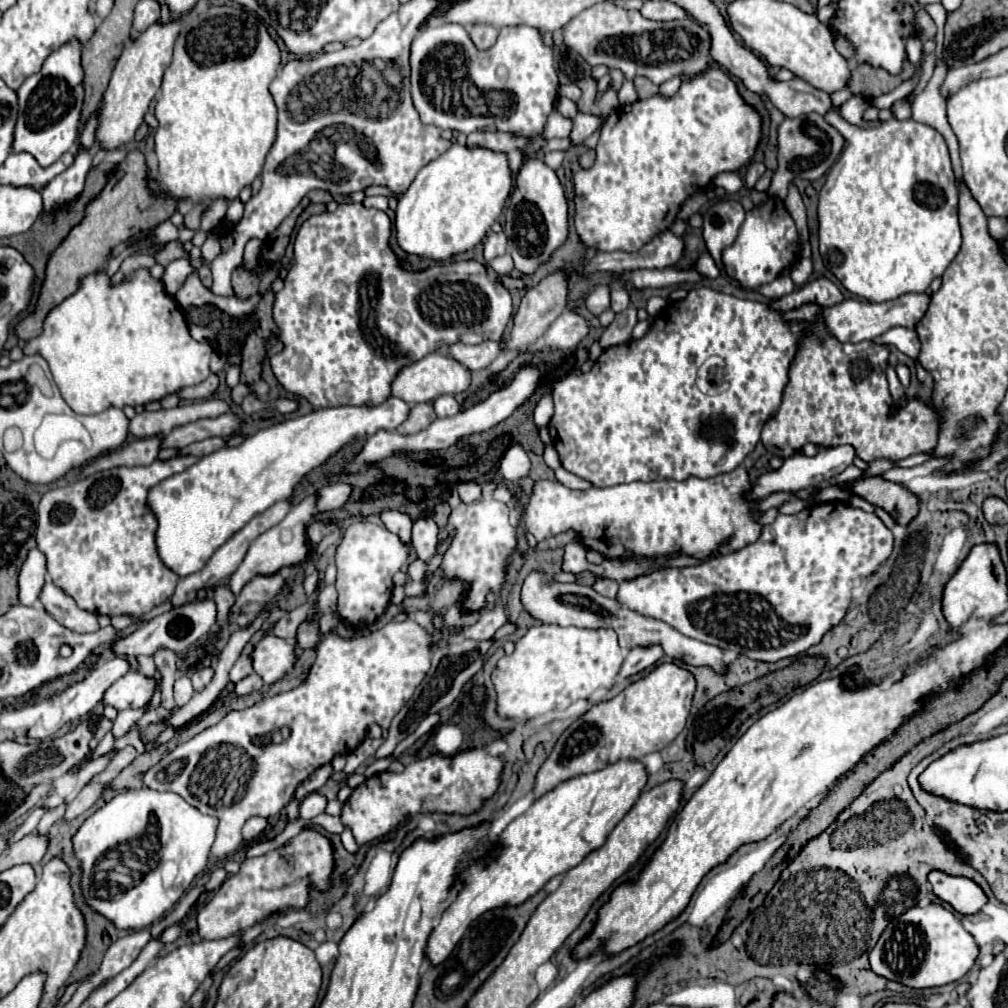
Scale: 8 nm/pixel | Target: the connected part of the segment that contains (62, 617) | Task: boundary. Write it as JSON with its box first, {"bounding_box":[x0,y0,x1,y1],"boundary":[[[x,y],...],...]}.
{"bounding_box":[39,582,99,634],"boundary":[[[45,582],[39,594],[39,604],[47,614],[51,614],[51,618],[55,618],[61,626],[73,632],[85,634],[85,632],[99,630],[97,616],[87,610],[81,610],[75,604],[75,600],[63,590],[59,590],[59,586],[55,586],[53,582]]]}

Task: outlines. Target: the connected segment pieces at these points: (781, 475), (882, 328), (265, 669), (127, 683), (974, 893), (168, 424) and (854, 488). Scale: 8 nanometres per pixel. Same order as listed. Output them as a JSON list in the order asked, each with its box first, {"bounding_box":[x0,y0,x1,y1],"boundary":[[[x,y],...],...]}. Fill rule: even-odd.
[{"bounding_box":[749,446,855,498],"boundary":[[[835,446],[835,448],[821,448],[817,456],[809,458],[805,454],[795,454],[791,458],[787,458],[783,462],[783,466],[779,470],[773,470],[773,472],[767,472],[763,474],[755,484],[753,484],[753,490],[749,492],[751,498],[767,498],[771,492],[781,492],[781,490],[803,490],[803,488],[811,488],[811,486],[819,486],[821,482],[827,482],[829,478],[841,474],[847,466],[853,464],[853,458],[855,458],[855,448],[853,446]]]},{"bounding_box":[815,294,929,342],"boundary":[[[903,294],[895,300],[887,302],[861,302],[861,300],[843,300],[837,306],[821,308],[821,314],[817,316],[815,322],[821,322],[827,334],[837,338],[839,342],[863,342],[863,340],[873,340],[881,334],[885,334],[889,328],[903,326],[903,328],[915,328],[919,318],[927,312],[929,306],[929,296],[927,294]]]},{"bounding_box":[253,634,297,684],"boundary":[[[273,634],[265,636],[253,650],[253,668],[265,684],[281,680],[297,662],[295,646]]]},{"bounding_box":[101,672,155,710],"boundary":[[[129,672],[105,690],[101,702],[117,710],[141,708],[151,700],[153,692],[155,692],[153,678],[147,678],[141,672]]]},{"bounding_box":[929,870,987,914],"boundary":[[[935,870],[929,874],[929,882],[933,894],[943,902],[951,904],[959,914],[975,914],[987,902],[985,892],[969,878],[949,876],[945,872]]]},{"bounding_box":[129,400,229,438],"boundary":[[[201,400],[187,406],[177,406],[161,412],[141,412],[131,420],[129,432],[135,438],[149,438],[159,434],[169,434],[177,426],[185,426],[189,422],[201,418],[217,418],[219,414],[229,412],[229,404],[225,400]]]},{"bounding_box":[843,476,919,524],"boundary":[[[869,476],[853,482],[843,482],[843,488],[851,490],[855,496],[861,496],[869,504],[883,508],[889,512],[897,524],[909,524],[919,512],[919,500],[913,492],[903,488],[901,484],[887,482],[879,476]]]}]

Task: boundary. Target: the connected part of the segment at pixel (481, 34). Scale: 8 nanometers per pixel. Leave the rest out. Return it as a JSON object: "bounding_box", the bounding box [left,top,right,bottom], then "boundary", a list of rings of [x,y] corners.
{"bounding_box":[469,24,497,50],"boundary":[[[475,24],[469,32],[473,44],[479,48],[479,50],[487,50],[493,46],[493,42],[497,40],[497,28],[493,26],[487,26],[487,24]]]}

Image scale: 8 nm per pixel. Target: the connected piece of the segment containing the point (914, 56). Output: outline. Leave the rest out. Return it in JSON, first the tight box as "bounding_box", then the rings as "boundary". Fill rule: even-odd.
{"bounding_box":[906,35,922,66],"boundary":[[[917,35],[910,36],[906,46],[907,56],[915,66],[919,64],[919,47],[922,47],[922,44]]]}

